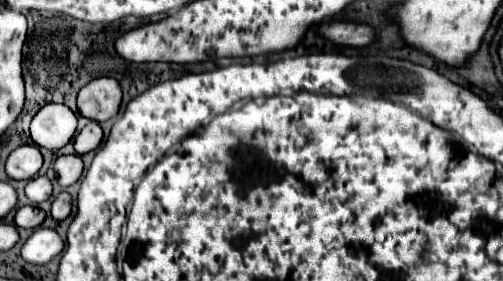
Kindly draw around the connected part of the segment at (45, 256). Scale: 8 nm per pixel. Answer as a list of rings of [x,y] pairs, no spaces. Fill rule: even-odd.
[[[34,228],[30,238],[22,244],[22,258],[30,264],[46,264],[64,248],[62,238],[50,228]]]

